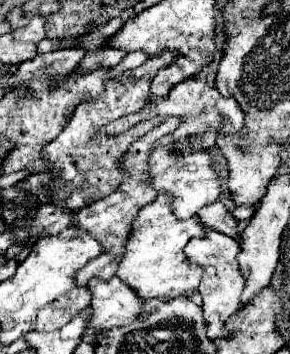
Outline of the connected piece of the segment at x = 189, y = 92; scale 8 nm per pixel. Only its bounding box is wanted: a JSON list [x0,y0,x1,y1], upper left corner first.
[105,78,245,148]

